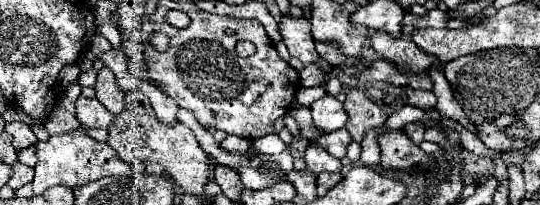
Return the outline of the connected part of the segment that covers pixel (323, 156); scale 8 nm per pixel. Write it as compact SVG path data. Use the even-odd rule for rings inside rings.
M310 145L310 147L306 149L304 159L306 159L306 169L312 171L314 175L318 175L318 173L322 173L322 171L340 171L340 169L342 169L340 159L328 155L328 153L326 153L324 149L320 149L320 147L312 147L312 145Z

